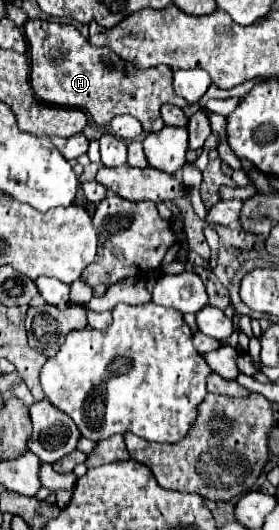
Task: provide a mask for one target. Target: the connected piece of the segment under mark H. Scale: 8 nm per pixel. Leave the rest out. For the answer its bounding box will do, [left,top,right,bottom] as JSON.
[24,18,188,132]

